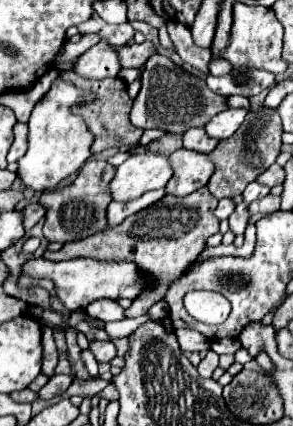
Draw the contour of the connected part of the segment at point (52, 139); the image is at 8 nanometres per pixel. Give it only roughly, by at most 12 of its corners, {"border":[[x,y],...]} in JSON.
{"border":[[56,77],[28,119],[18,177],[52,191],[92,155],[70,103],[92,99]]}

